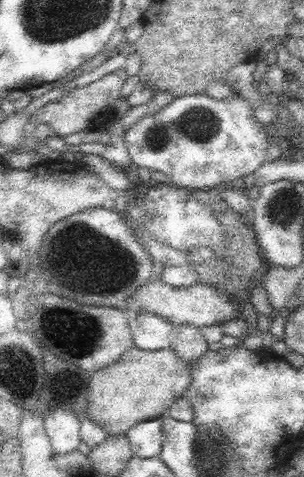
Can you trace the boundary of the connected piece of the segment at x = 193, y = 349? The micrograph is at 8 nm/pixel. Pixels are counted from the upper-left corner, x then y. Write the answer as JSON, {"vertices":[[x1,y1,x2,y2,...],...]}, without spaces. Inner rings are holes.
{"vertices":[[175,325,171,330,171,349,181,360,191,364,201,359,208,352,208,343,202,334,201,327,192,325]]}

